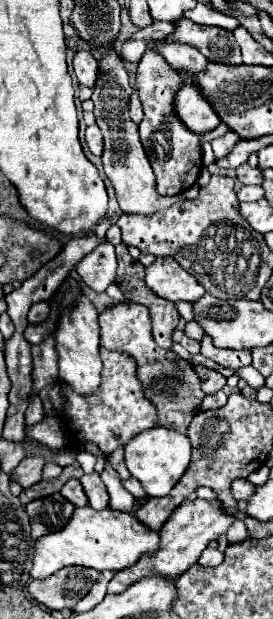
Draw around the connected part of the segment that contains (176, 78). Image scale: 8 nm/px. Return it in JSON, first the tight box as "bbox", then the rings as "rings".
{"bbox":[136,49,202,195],"rings":[[[146,49],[146,53],[142,55],[142,59],[138,63],[138,71],[136,71],[136,93],[144,107],[144,119],[138,125],[138,129],[140,129],[140,139],[146,149],[146,155],[154,167],[160,195],[184,193],[186,189],[190,189],[196,183],[196,179],[202,171],[200,135],[190,131],[180,121],[180,117],[176,115],[176,109],[174,109],[176,93],[182,87],[184,87],[184,79],[178,75],[178,71],[172,69],[158,51]]]}

